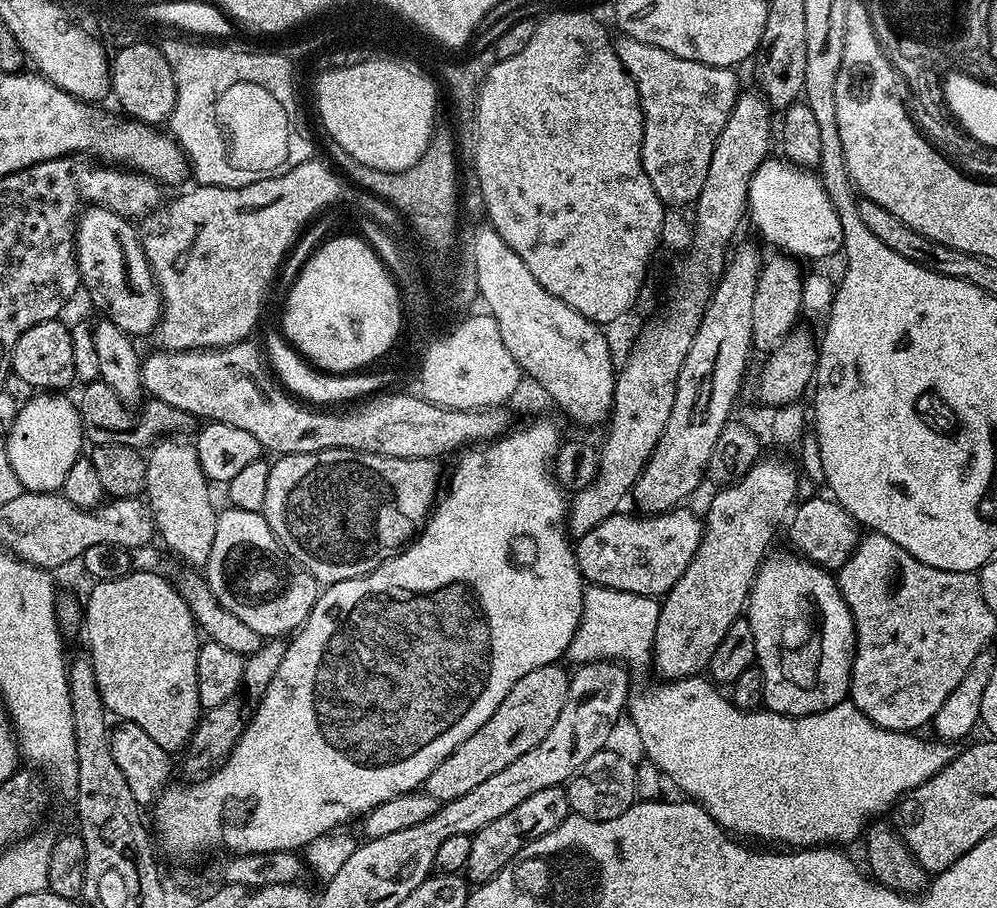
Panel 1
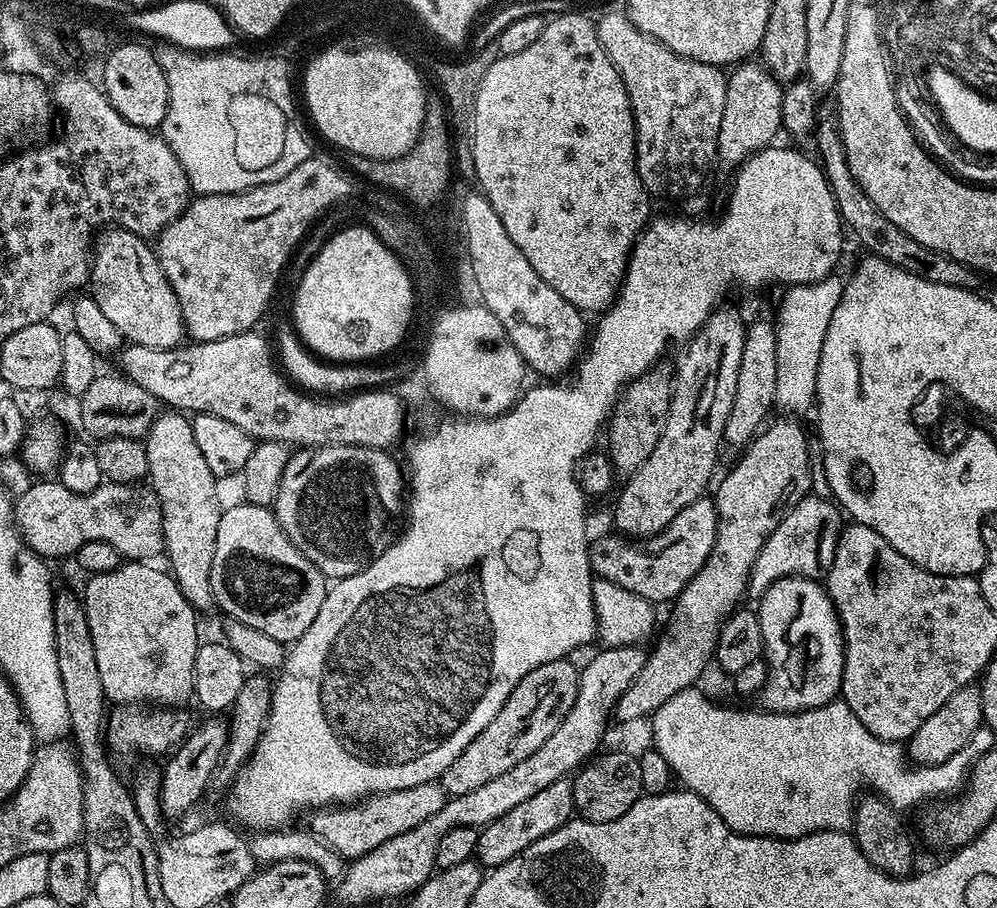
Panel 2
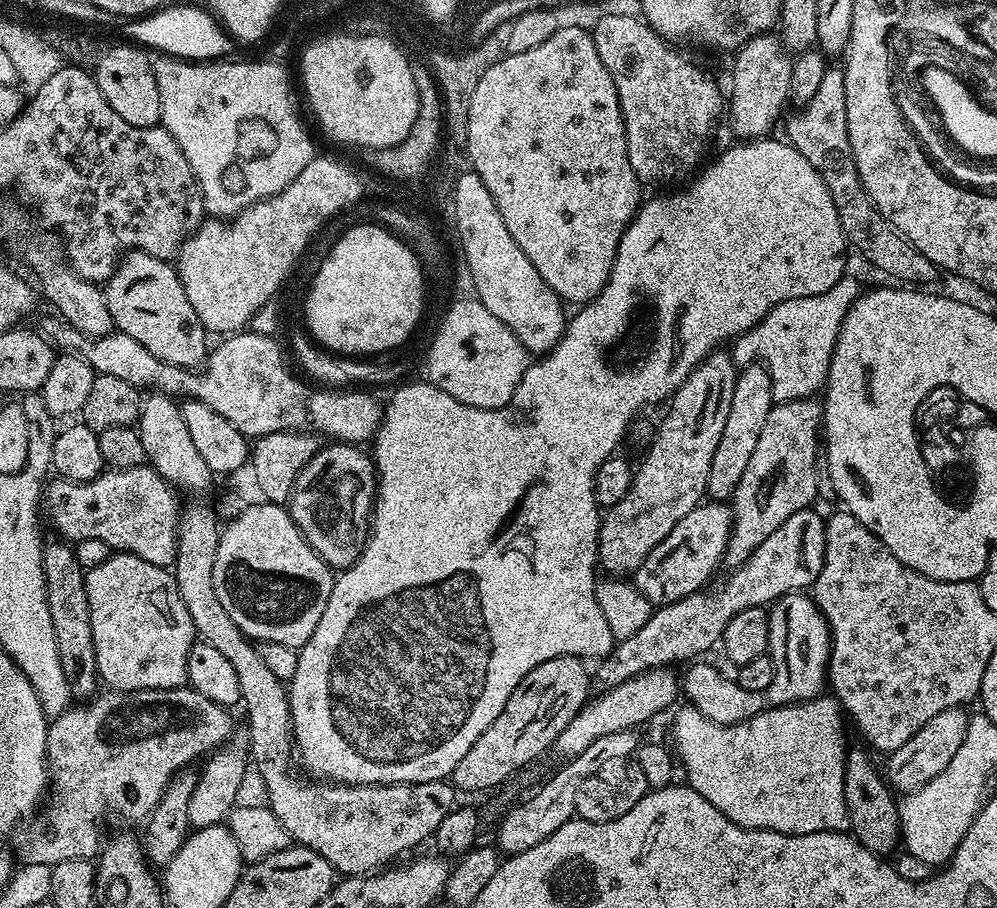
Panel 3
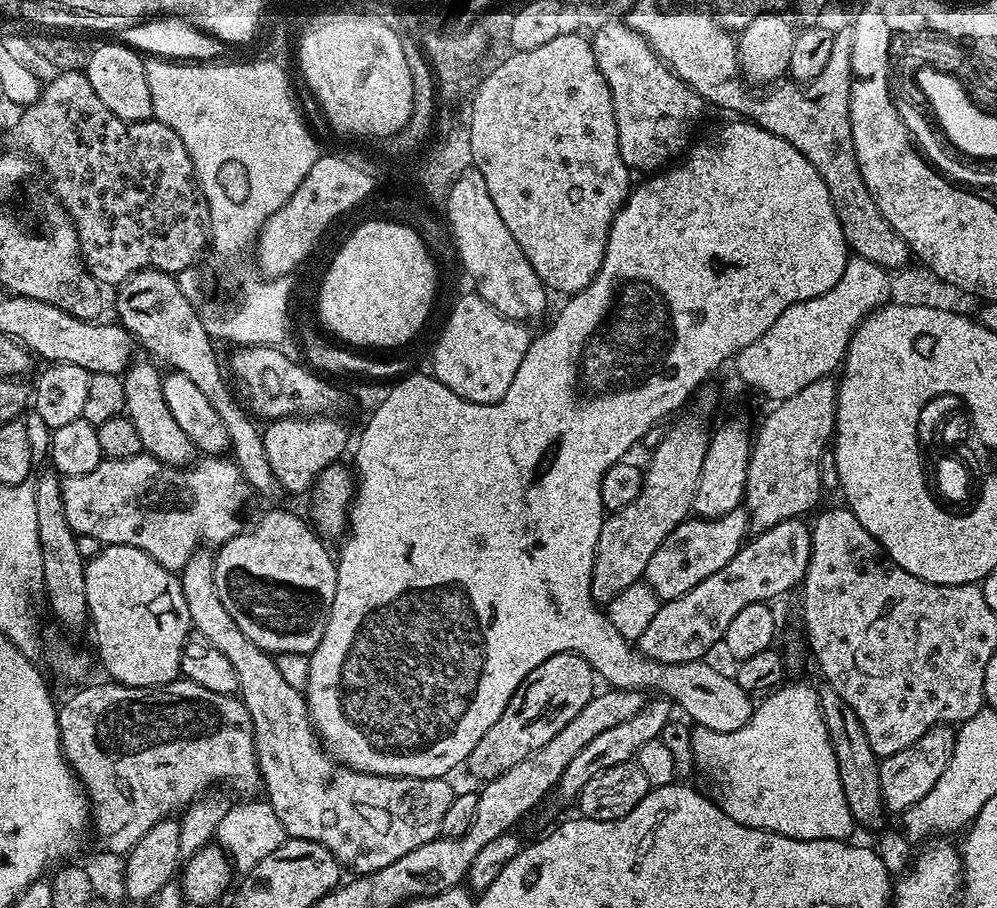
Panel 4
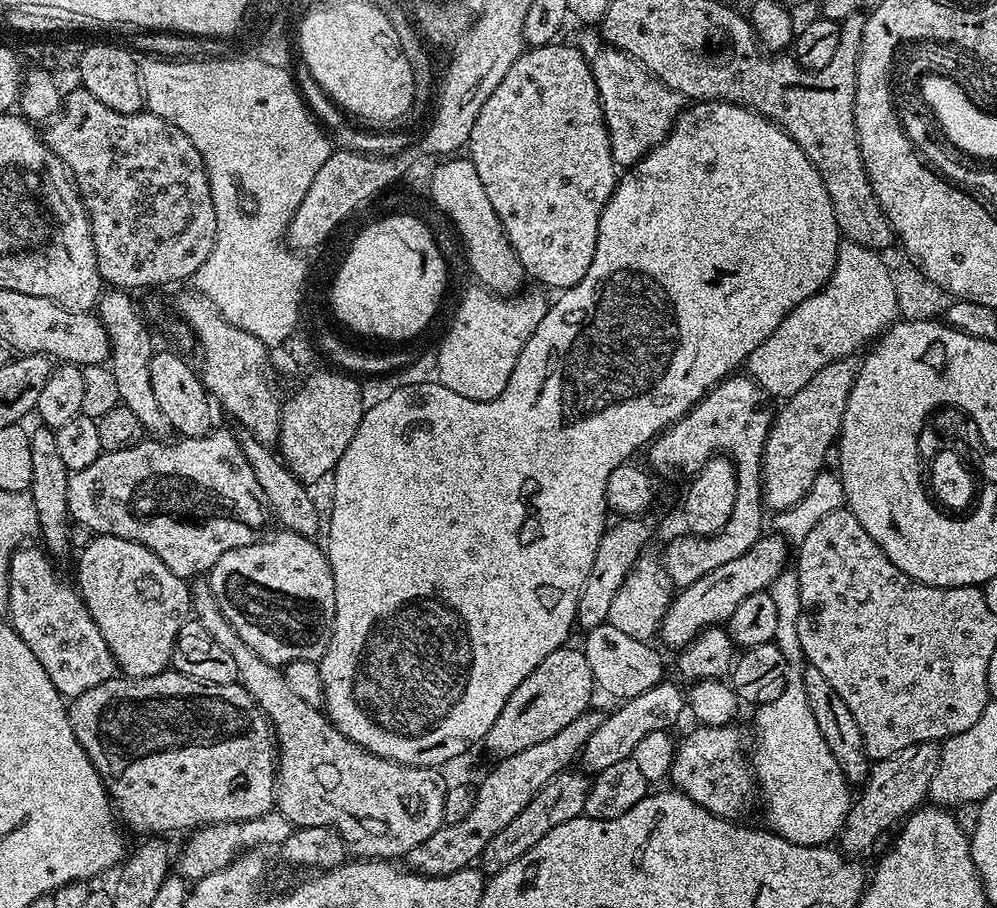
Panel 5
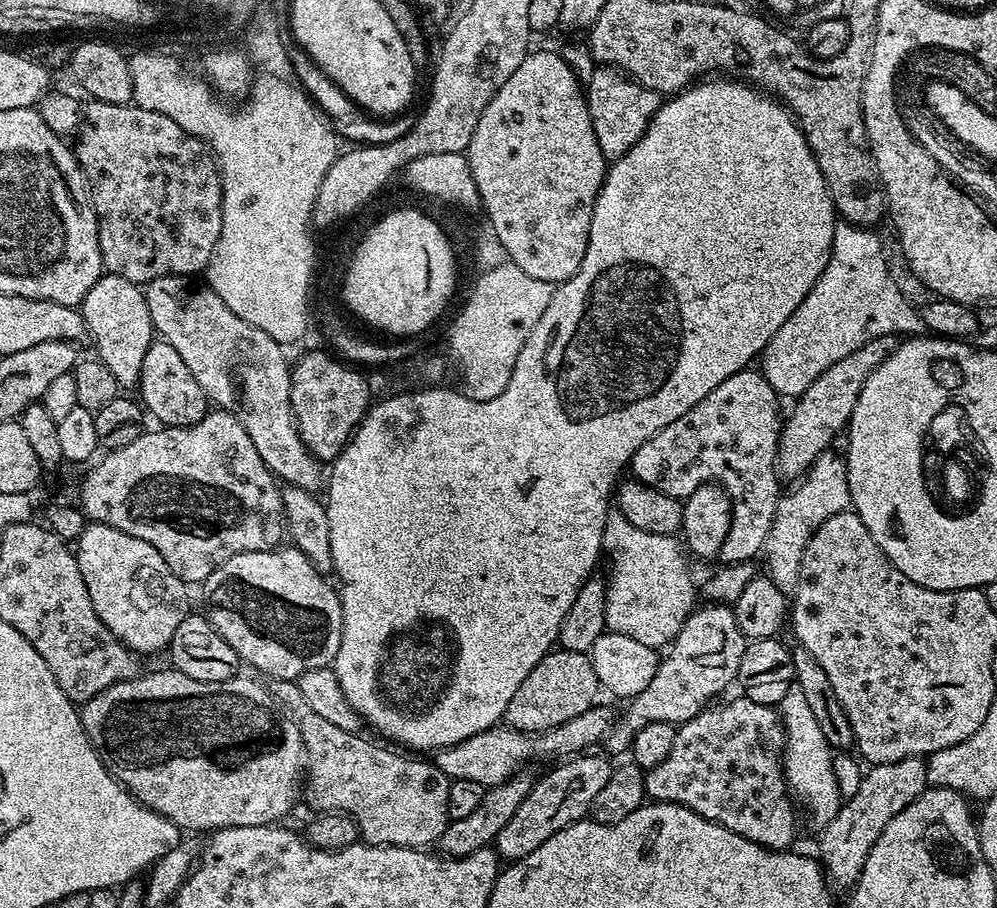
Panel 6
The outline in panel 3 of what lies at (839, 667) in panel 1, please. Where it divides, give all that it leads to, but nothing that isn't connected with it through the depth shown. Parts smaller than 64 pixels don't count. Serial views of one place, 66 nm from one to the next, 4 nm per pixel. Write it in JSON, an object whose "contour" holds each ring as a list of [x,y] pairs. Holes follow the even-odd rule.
{"contour":[[[800,592],[788,593],[771,607],[768,615],[768,649],[768,654],[775,664],[774,681],[766,691],[760,692],[760,710],[756,708],[758,713],[770,708],[804,703],[817,699],[823,693],[827,685],[828,662],[831,656],[831,632],[827,620],[809,595]]]}

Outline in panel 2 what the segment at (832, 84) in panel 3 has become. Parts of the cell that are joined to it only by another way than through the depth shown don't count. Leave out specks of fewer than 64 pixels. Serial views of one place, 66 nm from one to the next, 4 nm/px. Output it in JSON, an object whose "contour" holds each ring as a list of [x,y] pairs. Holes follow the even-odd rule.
{"contour":[[[821,123],[814,133],[815,140],[816,148],[820,151],[818,163],[820,169],[824,171],[824,177],[832,191],[832,197],[843,227],[847,231],[849,228],[860,239],[861,246],[868,248],[864,250],[873,256],[882,257],[886,262],[890,262],[918,278],[926,278],[926,282],[938,282],[942,286],[958,286],[971,290],[977,287],[975,285],[976,279],[978,279],[976,269],[969,264],[958,262],[946,254],[936,252],[932,248],[922,246],[922,242],[914,242],[914,238],[910,238],[910,234],[898,230],[898,226],[894,226],[894,222],[890,222],[890,218],[886,218],[886,214],[882,214],[878,210],[878,206],[874,206],[874,202],[870,202],[870,198],[858,186],[855,178],[848,173],[846,150],[840,137],[839,127],[835,123]]]}

